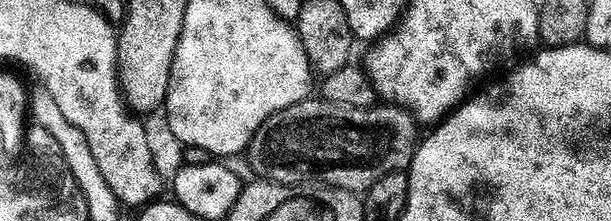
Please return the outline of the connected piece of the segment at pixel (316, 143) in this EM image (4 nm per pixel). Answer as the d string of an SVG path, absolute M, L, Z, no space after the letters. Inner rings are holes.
M312 99L286 106L258 126L246 157L259 179L297 186L315 181L363 194L383 175L408 169L418 143L418 121L408 108L393 102L355 108Z

